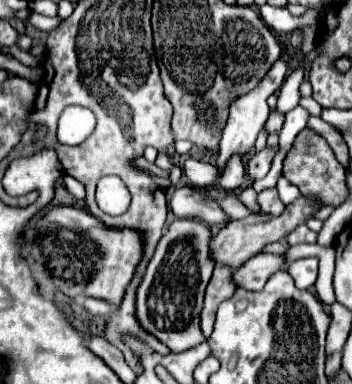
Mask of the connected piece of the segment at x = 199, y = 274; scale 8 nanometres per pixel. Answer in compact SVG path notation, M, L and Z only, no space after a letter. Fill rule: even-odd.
M176 219L168 233L158 241L146 273L136 289L136 319L144 331L152 333L172 353L186 351L204 341L200 331L200 311L204 289L212 277L212 263L208 263L210 229L196 219ZM190 253L198 263L190 263Z

